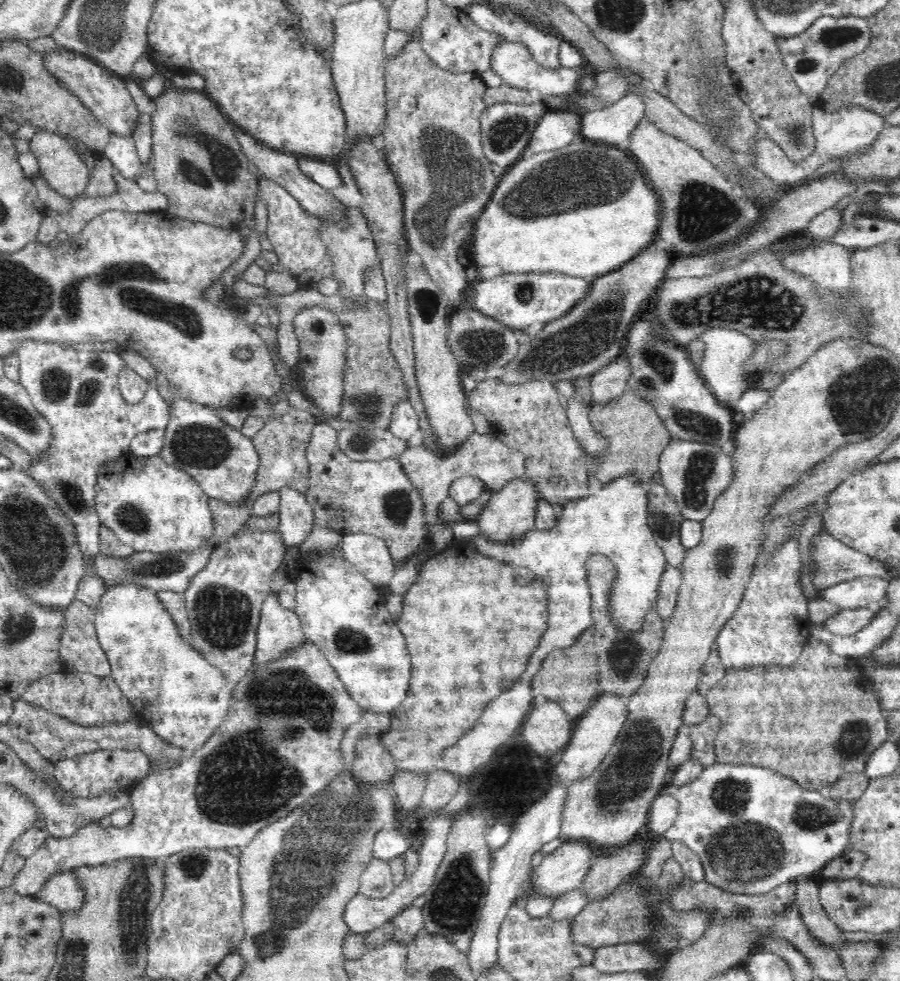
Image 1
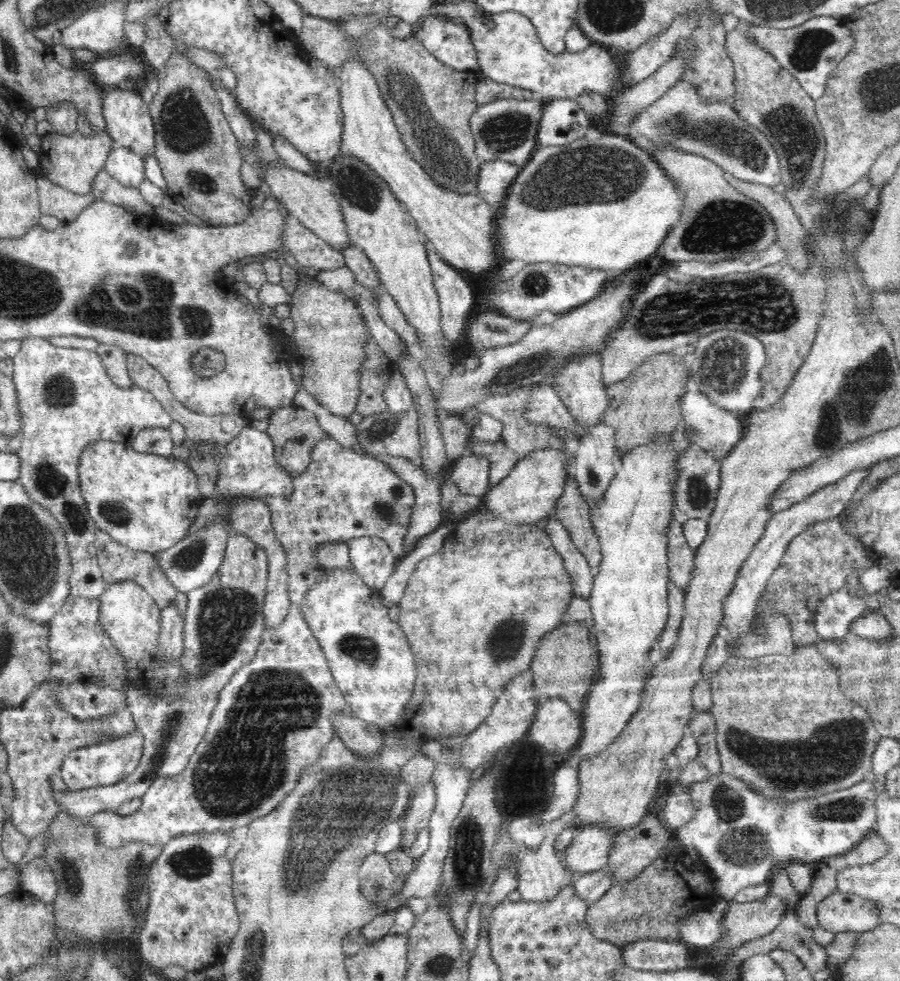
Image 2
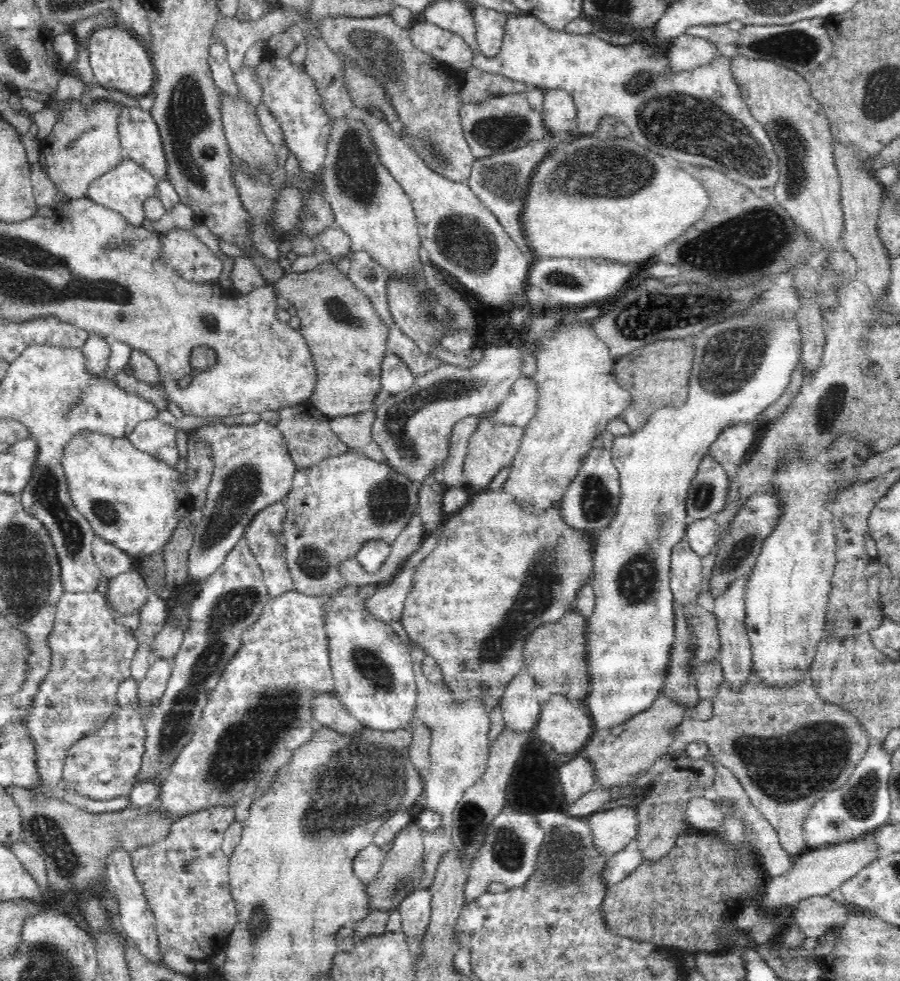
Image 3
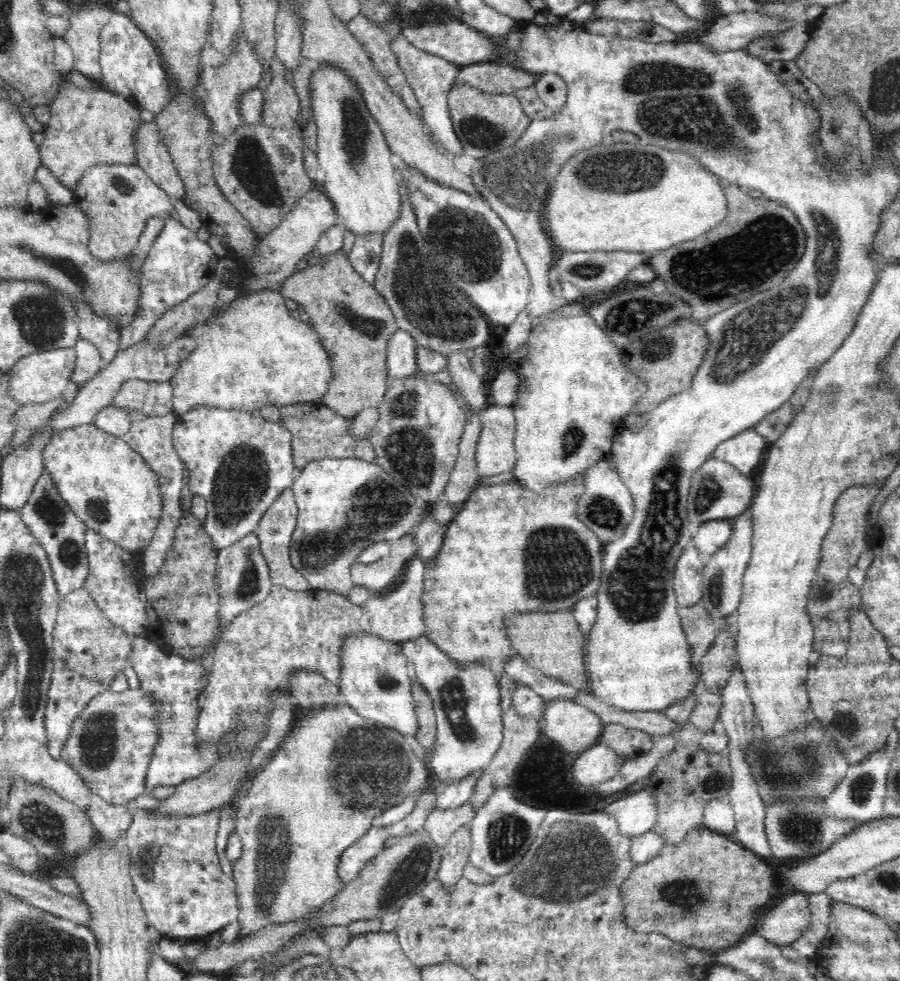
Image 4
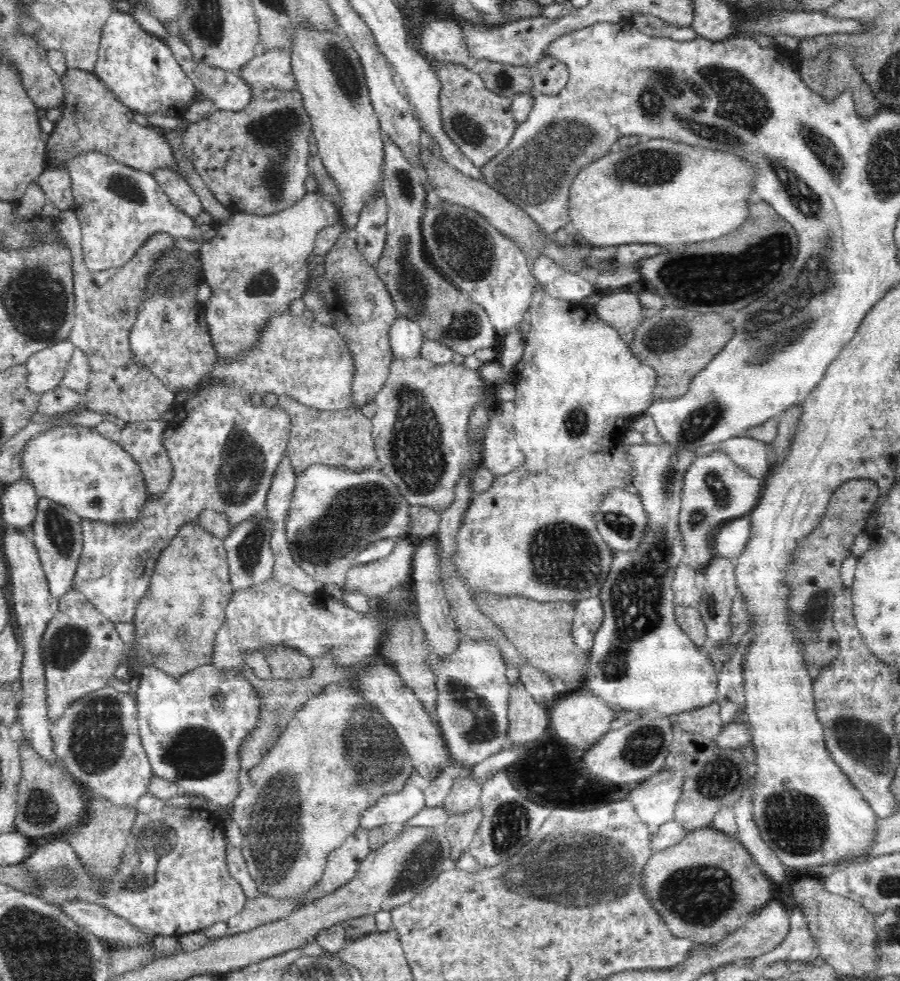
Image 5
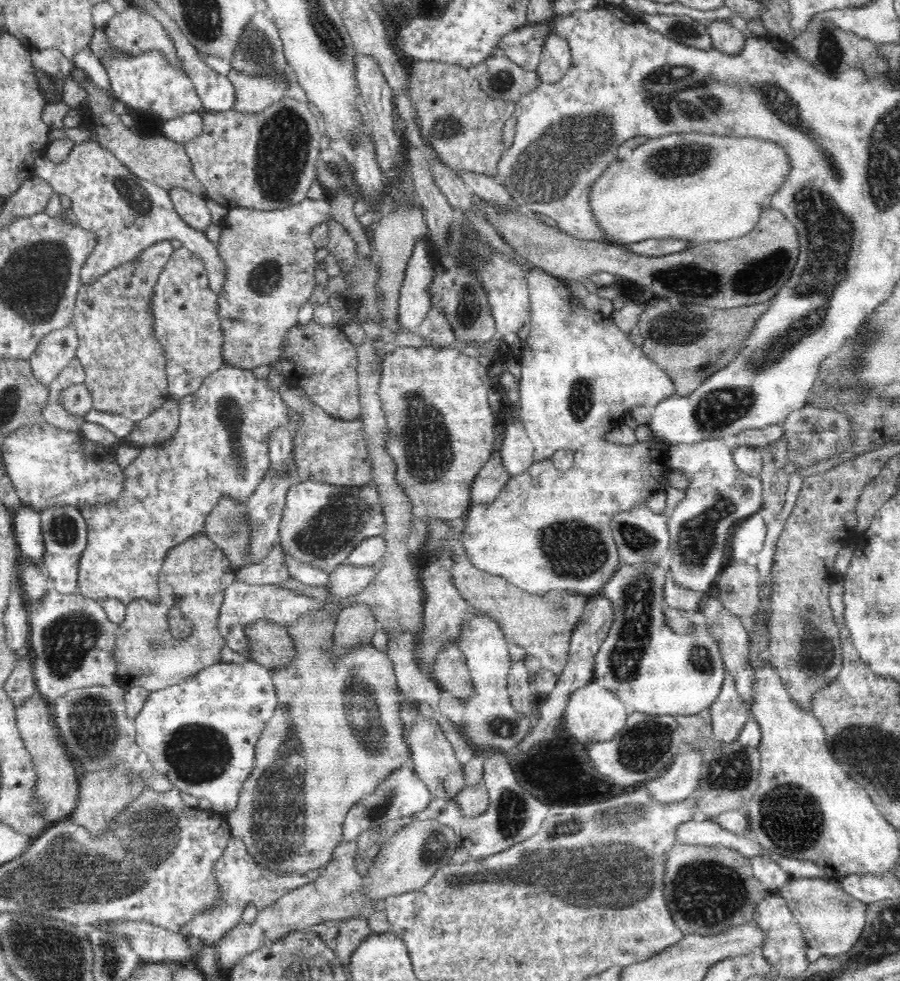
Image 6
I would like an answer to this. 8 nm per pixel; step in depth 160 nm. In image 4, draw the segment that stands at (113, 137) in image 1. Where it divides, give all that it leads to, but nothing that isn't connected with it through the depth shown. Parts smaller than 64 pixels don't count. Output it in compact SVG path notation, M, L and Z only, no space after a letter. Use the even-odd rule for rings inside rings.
M114 163L90 168L90 171L86 172L80 180L73 194L73 202L78 203L80 209L91 219L92 229L88 249L92 255L104 261L123 259L126 255L132 254L139 245L140 235L144 232L145 223L150 218L160 216L163 220L168 220L170 214L178 216L167 193L162 191L162 188L159 188L144 173L144 170L135 164Z

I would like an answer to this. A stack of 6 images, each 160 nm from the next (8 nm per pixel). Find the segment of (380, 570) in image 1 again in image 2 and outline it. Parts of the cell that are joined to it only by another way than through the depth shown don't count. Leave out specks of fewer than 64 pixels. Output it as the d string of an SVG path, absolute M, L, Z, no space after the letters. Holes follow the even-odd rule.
M360 537L349 540L347 546L353 569L364 583L382 590L398 561L388 543L378 537Z

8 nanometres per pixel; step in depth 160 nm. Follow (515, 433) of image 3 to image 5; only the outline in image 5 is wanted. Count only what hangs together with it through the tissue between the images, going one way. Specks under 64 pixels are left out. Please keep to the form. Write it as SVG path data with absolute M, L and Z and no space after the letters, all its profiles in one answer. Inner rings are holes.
M500 401L498 408L489 411L489 425L482 442L481 462L496 477L508 474L524 465L525 458L515 439L513 416L515 401Z

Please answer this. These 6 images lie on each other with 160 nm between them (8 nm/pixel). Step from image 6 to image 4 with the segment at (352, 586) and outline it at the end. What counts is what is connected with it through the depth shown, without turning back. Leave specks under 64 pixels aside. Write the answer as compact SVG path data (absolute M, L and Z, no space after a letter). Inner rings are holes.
M412 533L389 542L389 545L390 554L372 564L362 564L357 560L352 563L350 572L355 587L366 587L373 596L377 596L396 586L409 560L416 555L417 546Z

